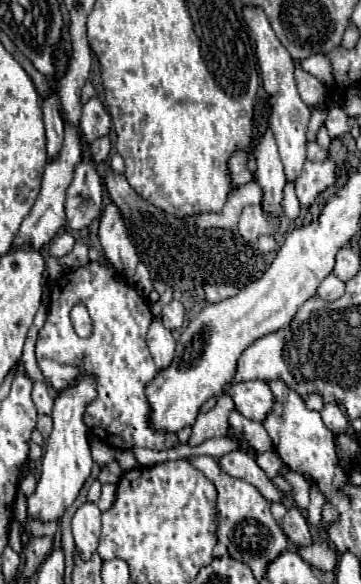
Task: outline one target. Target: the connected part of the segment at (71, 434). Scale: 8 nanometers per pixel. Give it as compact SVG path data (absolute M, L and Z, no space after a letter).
M82 374L78 378L78 384L60 392L60 396L54 402L54 428L48 438L44 456L42 456L42 468L40 468L40 478L36 482L36 490L32 496L28 496L28 516L38 518L42 522L52 522L60 520L64 510L72 506L76 500L82 484L90 476L92 470L92 456L90 456L90 446L86 438L86 424L84 424L84 408L94 400L94 378Z

